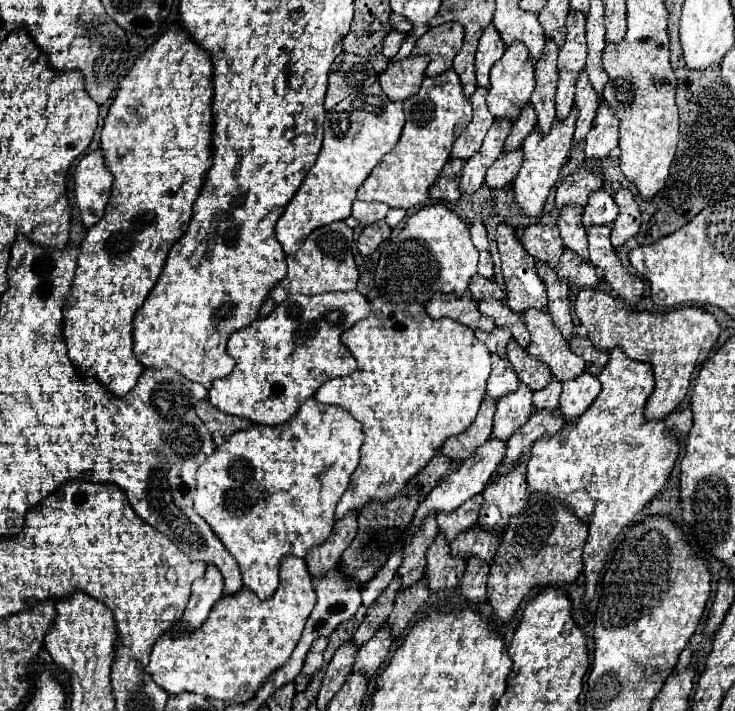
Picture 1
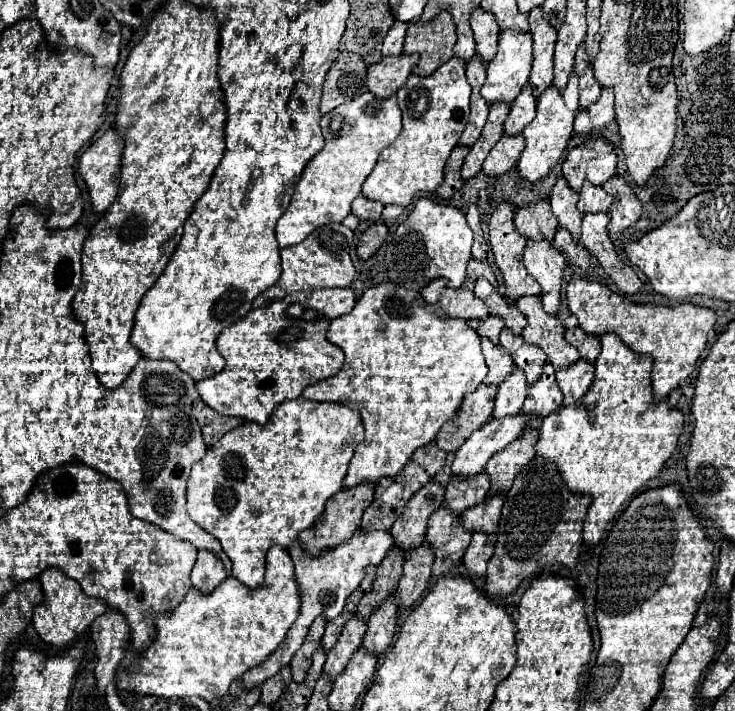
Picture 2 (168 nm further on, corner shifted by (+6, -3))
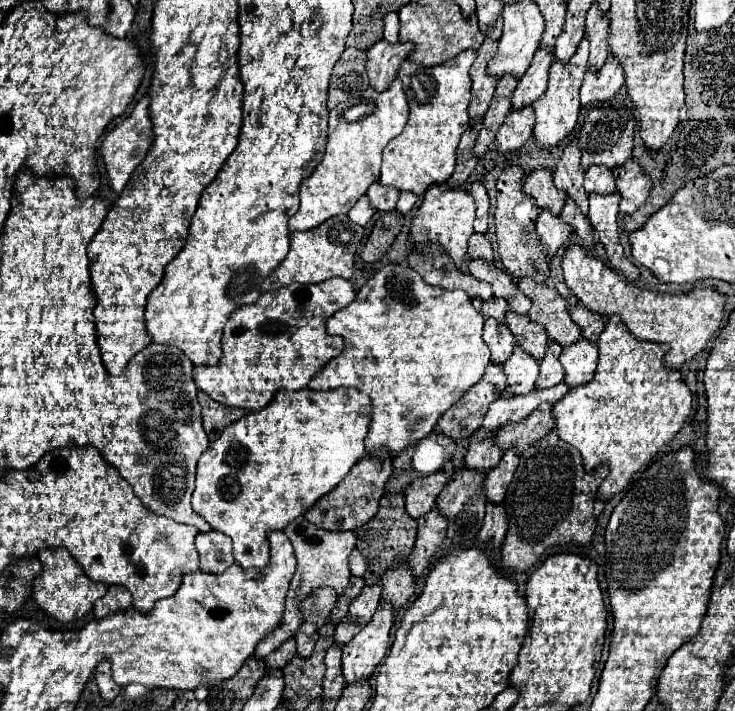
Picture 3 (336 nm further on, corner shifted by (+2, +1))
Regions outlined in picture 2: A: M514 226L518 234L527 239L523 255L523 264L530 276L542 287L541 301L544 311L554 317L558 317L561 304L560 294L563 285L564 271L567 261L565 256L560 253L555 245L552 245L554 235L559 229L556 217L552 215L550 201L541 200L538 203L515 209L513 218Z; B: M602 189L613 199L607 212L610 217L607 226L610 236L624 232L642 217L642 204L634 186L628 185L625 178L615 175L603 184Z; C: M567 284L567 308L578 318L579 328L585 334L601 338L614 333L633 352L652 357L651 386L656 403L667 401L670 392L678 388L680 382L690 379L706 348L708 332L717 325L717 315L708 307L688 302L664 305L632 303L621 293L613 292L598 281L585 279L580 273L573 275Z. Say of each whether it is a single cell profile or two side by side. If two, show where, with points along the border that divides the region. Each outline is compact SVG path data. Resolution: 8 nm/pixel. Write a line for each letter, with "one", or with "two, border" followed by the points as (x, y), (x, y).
A: two, border (527, 239), (540, 236), (551, 243)
B: one
C: one

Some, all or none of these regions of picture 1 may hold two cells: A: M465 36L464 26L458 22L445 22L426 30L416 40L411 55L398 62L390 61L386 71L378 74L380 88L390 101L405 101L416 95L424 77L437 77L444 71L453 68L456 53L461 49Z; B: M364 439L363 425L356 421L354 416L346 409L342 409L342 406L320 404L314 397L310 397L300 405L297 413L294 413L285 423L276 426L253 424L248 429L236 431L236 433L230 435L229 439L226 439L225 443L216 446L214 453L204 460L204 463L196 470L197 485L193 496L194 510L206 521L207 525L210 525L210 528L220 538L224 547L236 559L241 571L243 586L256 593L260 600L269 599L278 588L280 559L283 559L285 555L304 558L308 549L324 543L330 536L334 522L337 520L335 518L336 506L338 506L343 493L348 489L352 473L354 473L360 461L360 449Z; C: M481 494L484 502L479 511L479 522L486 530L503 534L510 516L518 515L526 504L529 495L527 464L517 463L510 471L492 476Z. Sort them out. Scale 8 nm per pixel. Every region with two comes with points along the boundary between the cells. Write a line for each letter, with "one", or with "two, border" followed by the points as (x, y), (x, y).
A: two, border (411, 55), (425, 54), (429, 58), (424, 69), (425, 75)
B: one
C: one

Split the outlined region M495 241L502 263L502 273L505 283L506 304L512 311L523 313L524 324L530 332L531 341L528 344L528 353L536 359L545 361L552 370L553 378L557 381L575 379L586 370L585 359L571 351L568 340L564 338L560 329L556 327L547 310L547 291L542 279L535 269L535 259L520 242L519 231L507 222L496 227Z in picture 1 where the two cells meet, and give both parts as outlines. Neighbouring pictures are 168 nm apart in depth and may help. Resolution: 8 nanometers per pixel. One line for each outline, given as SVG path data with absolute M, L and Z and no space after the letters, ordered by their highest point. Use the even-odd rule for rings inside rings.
M502 222L496 227L495 241L502 263L502 273L505 283L506 304L512 311L523 313L526 308L547 309L547 291L542 279L535 269L535 259L520 242L519 231L507 222Z
M526 308L523 320L531 336L528 353L545 361L555 380L569 381L586 370L585 359L571 351L547 309Z

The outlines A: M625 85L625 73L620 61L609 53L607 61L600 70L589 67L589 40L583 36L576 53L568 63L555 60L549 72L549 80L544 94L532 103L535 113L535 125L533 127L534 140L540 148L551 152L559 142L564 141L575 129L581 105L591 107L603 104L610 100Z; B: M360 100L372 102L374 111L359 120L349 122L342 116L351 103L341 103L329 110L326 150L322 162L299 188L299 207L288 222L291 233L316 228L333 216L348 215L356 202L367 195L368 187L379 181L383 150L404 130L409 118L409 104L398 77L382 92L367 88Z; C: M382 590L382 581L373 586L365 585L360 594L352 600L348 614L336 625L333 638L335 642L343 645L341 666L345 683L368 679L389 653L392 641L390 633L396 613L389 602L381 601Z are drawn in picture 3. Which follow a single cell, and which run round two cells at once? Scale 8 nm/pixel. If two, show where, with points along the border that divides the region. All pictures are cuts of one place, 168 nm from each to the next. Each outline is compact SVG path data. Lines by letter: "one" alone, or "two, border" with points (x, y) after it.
A: two, border (590, 68), (584, 74), (580, 84), (579, 100), (581, 104)
B: one
C: two, border (381, 601), (370, 619), (343, 645)

